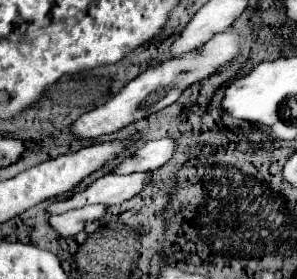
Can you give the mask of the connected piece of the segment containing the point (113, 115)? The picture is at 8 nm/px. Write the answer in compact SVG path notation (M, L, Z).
M227 28L223 34L215 36L211 42L207 42L207 46L203 46L203 50L199 54L183 54L183 58L167 60L167 62L163 62L163 66L155 66L155 70L147 70L147 72L139 74L121 92L113 94L103 106L97 106L91 112L79 116L69 128L71 138L73 140L95 140L99 136L119 132L127 124L141 120L141 118L173 104L185 88L189 88L193 82L197 82L205 76L211 76L219 66L233 60L237 52L239 52L239 36L231 28Z

